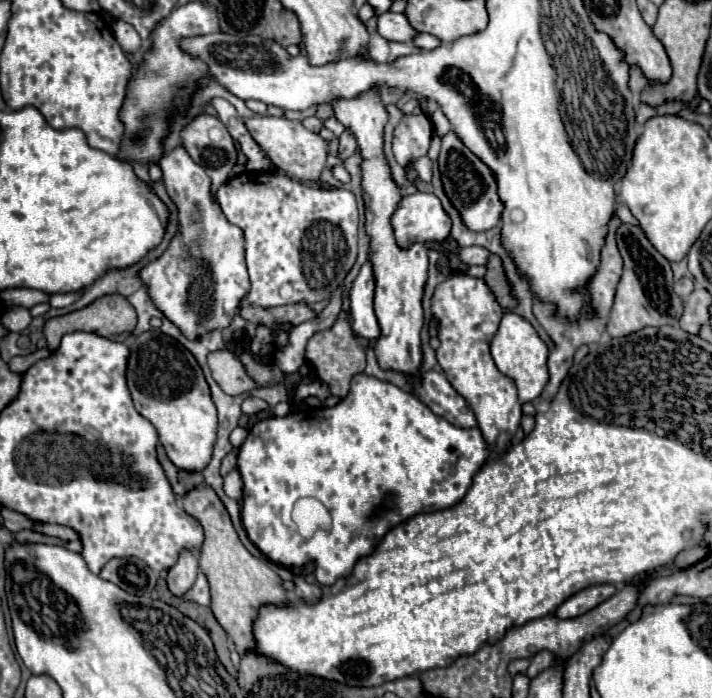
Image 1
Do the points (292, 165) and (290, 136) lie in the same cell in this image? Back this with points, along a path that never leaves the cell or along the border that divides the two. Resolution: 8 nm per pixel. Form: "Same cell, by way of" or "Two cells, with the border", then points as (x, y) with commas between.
Same cell, by way of (295, 151)

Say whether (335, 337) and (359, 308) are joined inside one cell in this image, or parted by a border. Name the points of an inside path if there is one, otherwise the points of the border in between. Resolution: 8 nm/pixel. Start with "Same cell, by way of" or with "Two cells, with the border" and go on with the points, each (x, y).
Two cells, with the border (348, 313), (349, 317), (351, 317), (351, 327), (354, 334), (368, 340), (369, 345)

